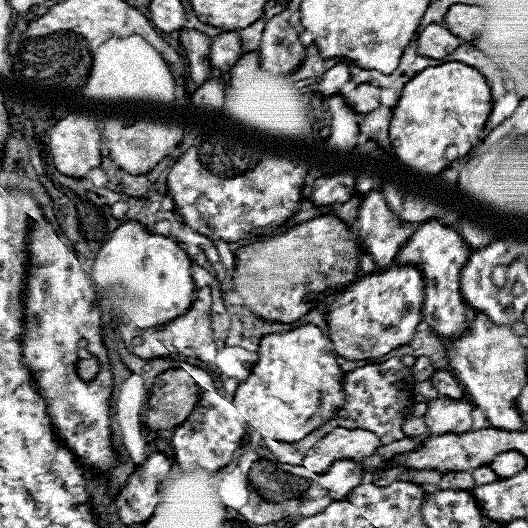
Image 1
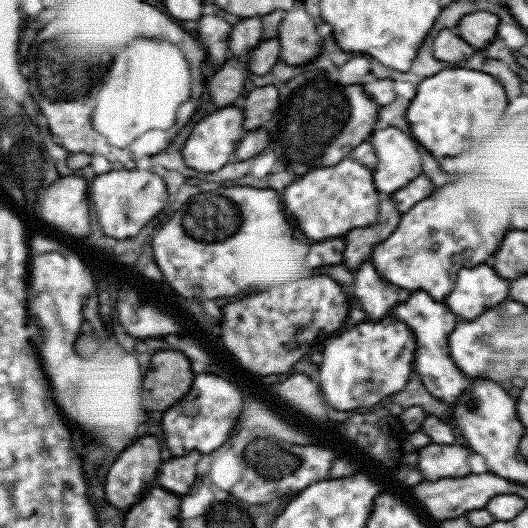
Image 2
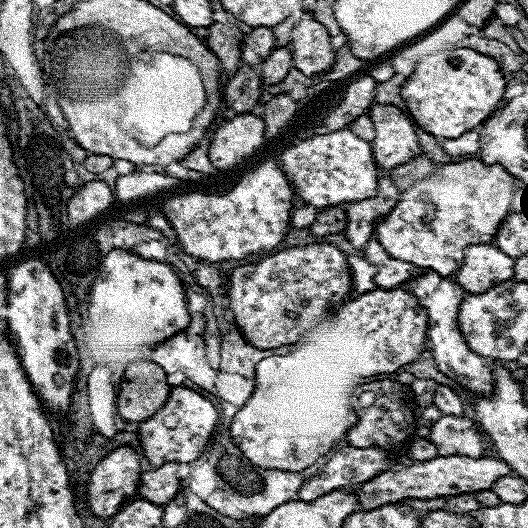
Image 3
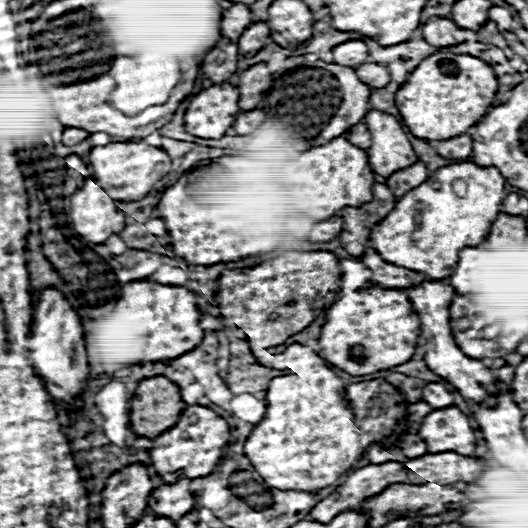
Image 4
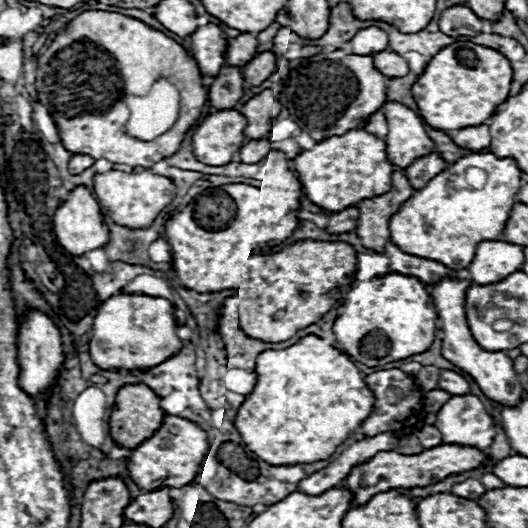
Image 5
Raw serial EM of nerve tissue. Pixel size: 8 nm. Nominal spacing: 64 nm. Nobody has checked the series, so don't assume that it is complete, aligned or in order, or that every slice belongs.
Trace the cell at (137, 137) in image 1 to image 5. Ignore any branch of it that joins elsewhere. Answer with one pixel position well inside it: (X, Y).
(134, 200)

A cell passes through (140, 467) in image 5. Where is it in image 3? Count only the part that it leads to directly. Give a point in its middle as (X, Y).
(197, 417)

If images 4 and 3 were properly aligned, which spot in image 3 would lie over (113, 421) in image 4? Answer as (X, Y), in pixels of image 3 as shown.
(97, 404)

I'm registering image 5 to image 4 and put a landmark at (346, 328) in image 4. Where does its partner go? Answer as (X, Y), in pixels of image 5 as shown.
(363, 318)

